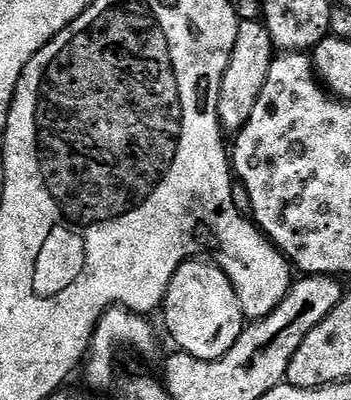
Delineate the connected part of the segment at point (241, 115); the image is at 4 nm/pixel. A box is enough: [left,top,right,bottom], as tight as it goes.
[217,21,274,135]

